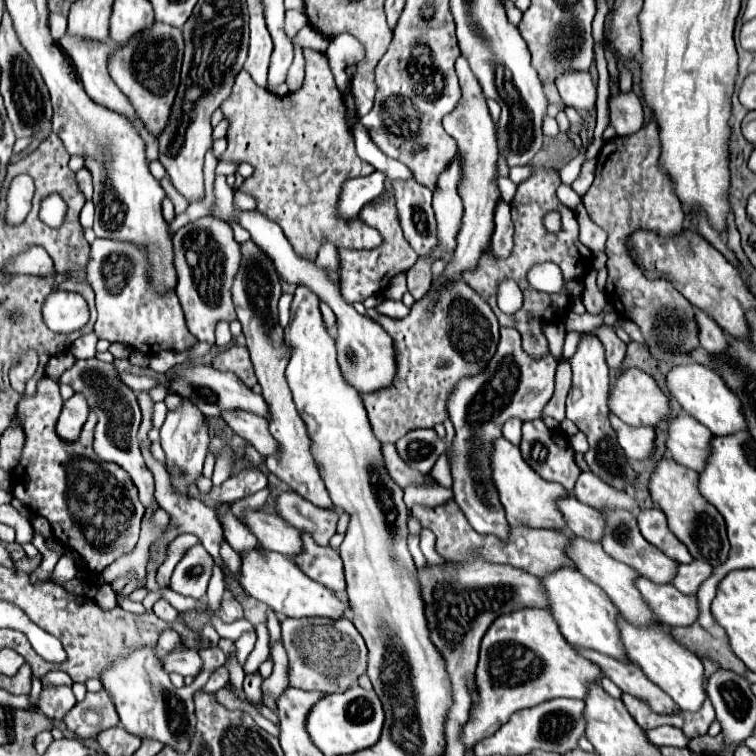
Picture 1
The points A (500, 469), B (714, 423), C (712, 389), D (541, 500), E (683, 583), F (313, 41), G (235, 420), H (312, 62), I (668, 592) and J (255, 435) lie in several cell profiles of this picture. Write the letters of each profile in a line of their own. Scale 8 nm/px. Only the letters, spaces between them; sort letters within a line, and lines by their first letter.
A D
B C
E
F
G J
H
I

